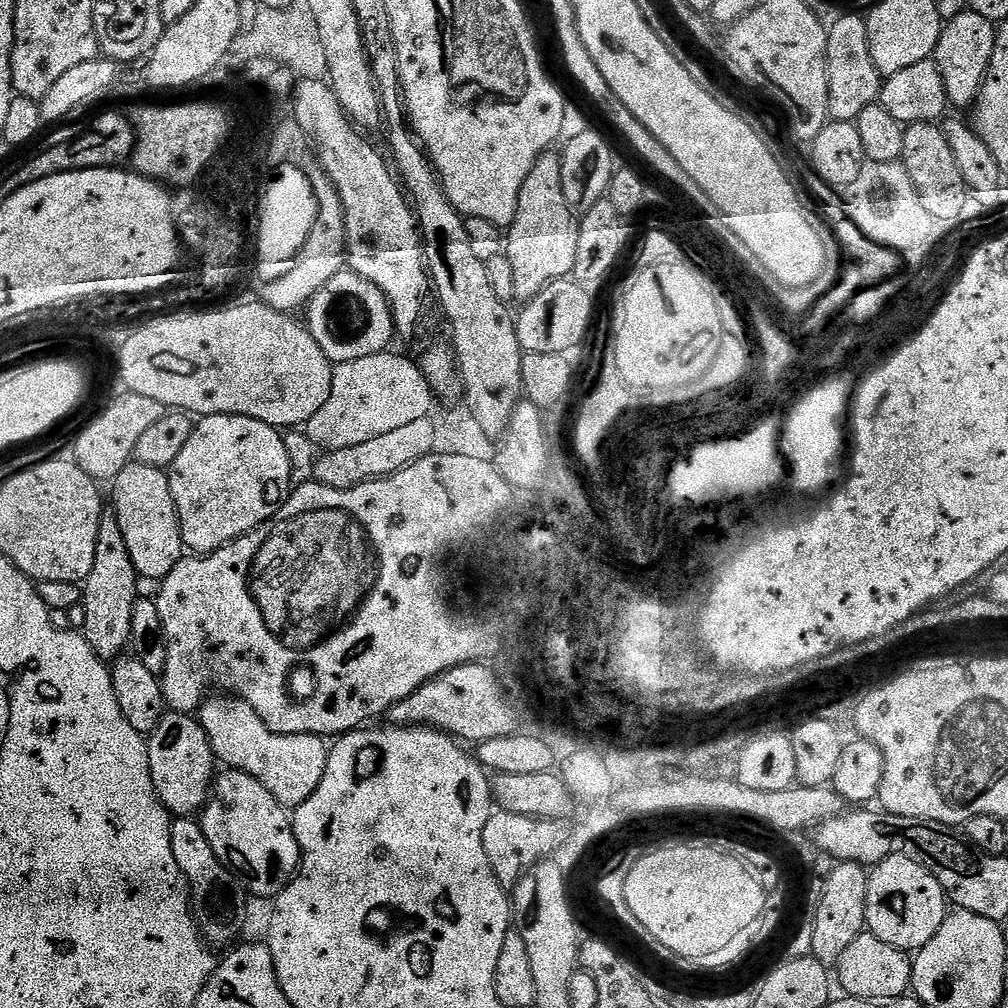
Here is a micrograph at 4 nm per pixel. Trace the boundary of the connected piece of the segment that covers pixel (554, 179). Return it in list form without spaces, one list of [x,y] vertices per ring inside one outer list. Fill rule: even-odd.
[[[544,154],[533,164],[526,174],[518,194],[518,208],[514,214],[512,224],[506,229],[508,235],[508,268],[512,271],[512,284],[521,298],[533,296],[541,286],[549,280],[563,276],[569,271],[568,267],[576,264],[576,251],[578,250],[578,223],[574,215],[573,205],[566,202],[566,194],[562,190],[562,174],[560,162],[555,155]]]

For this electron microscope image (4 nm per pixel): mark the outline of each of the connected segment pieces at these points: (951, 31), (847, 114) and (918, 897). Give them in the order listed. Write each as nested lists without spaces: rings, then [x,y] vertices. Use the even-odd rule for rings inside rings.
[[[967,10],[958,13],[953,20],[941,27],[934,59],[942,74],[949,101],[955,104],[973,103],[974,97],[988,72],[990,58],[994,52],[997,25],[984,17],[984,13]]]
[[[845,11],[828,30],[826,42],[828,59],[828,115],[834,120],[855,121],[866,105],[875,103],[882,87],[882,73],[876,68],[870,54],[870,38],[863,15]]]
[[[893,855],[871,869],[868,878],[867,931],[905,954],[925,948],[950,915],[950,901],[938,878],[910,857]]]

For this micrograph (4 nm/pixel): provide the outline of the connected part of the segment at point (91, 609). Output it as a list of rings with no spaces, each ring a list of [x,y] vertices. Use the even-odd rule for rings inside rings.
[[[105,511],[98,526],[94,566],[82,582],[82,634],[86,638],[89,650],[99,660],[115,662],[129,651],[132,642],[130,622],[134,622],[134,606],[141,595],[140,584],[142,585],[141,577],[136,575],[134,562],[130,562],[130,550],[126,550],[126,538],[122,538],[122,526],[118,526],[115,512]]]

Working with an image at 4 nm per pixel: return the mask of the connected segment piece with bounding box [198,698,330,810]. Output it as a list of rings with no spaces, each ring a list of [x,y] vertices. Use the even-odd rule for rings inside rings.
[[[205,699],[200,705],[198,719],[206,730],[206,738],[217,761],[225,769],[245,772],[258,778],[258,782],[262,782],[262,786],[266,786],[266,790],[274,794],[276,801],[289,810],[305,804],[318,790],[328,765],[330,748],[325,737],[283,736],[270,730],[270,726],[266,726],[266,722],[258,718],[254,706],[250,706],[245,700],[212,699]]]

